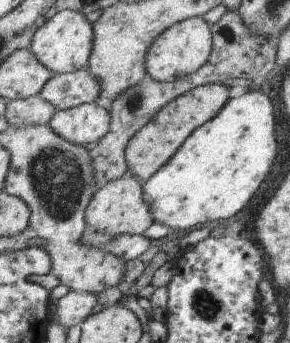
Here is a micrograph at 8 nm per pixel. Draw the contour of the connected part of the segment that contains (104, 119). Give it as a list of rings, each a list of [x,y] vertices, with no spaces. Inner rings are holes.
[[[97,102],[85,103],[75,108],[56,111],[47,126],[52,128],[57,136],[61,136],[61,138],[65,138],[65,140],[69,140],[69,142],[73,142],[77,146],[90,148],[107,134],[110,128],[110,112],[105,110],[104,105],[100,105]]]

